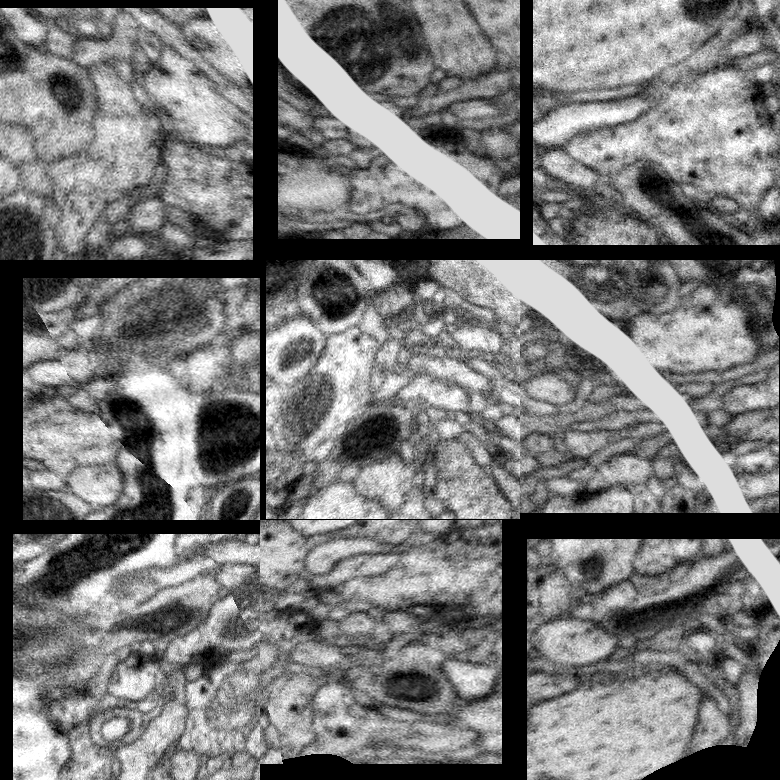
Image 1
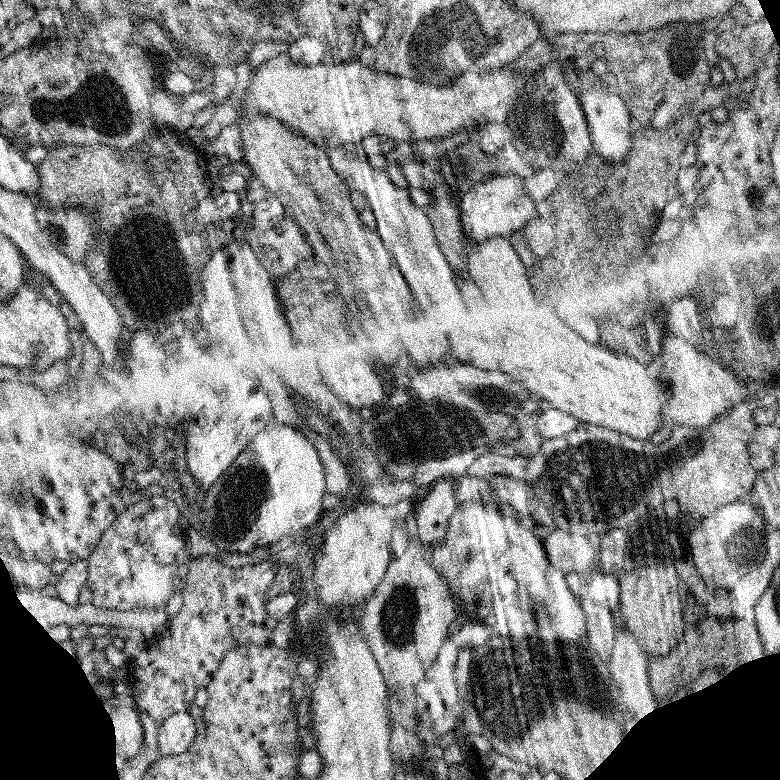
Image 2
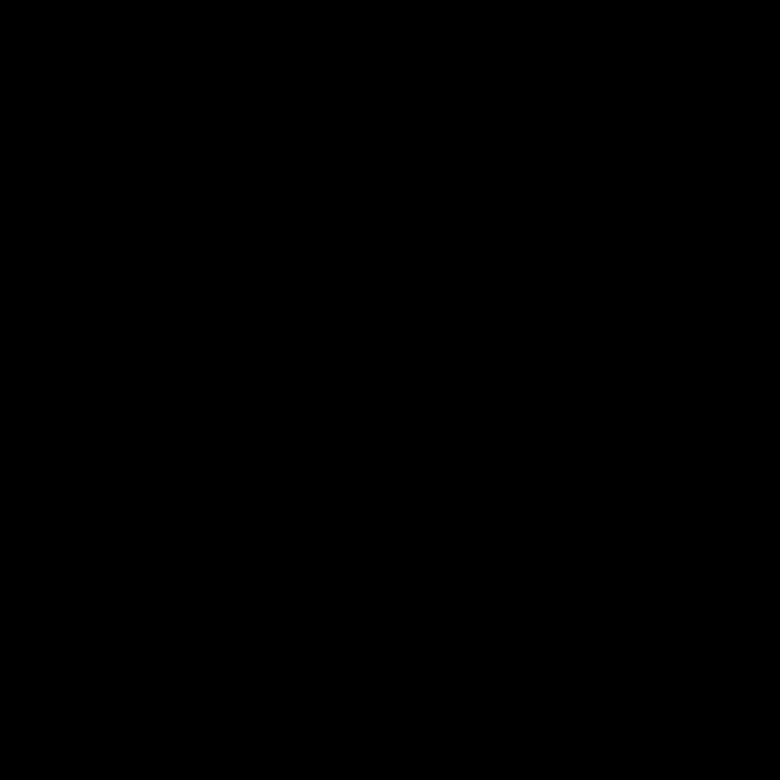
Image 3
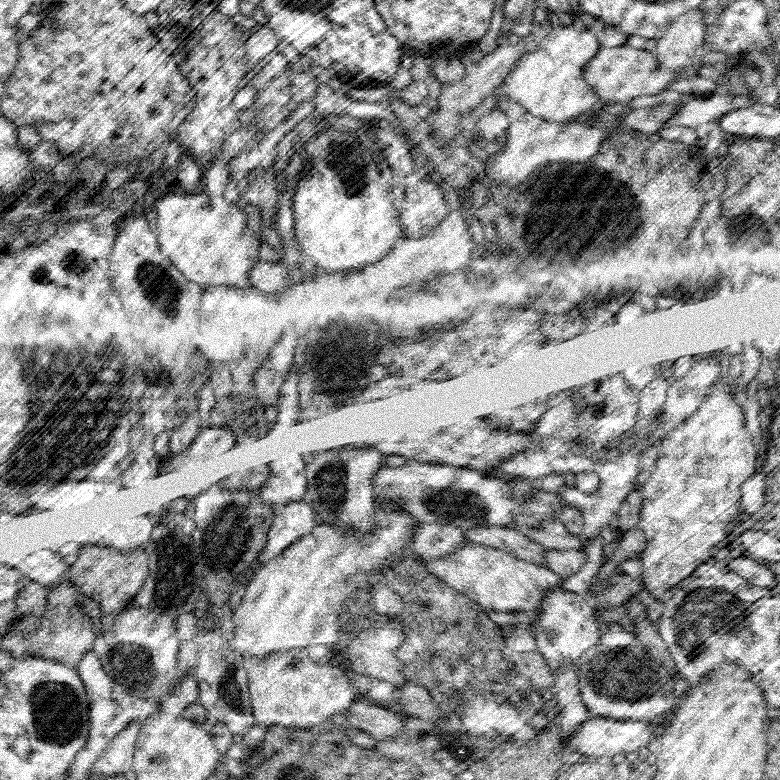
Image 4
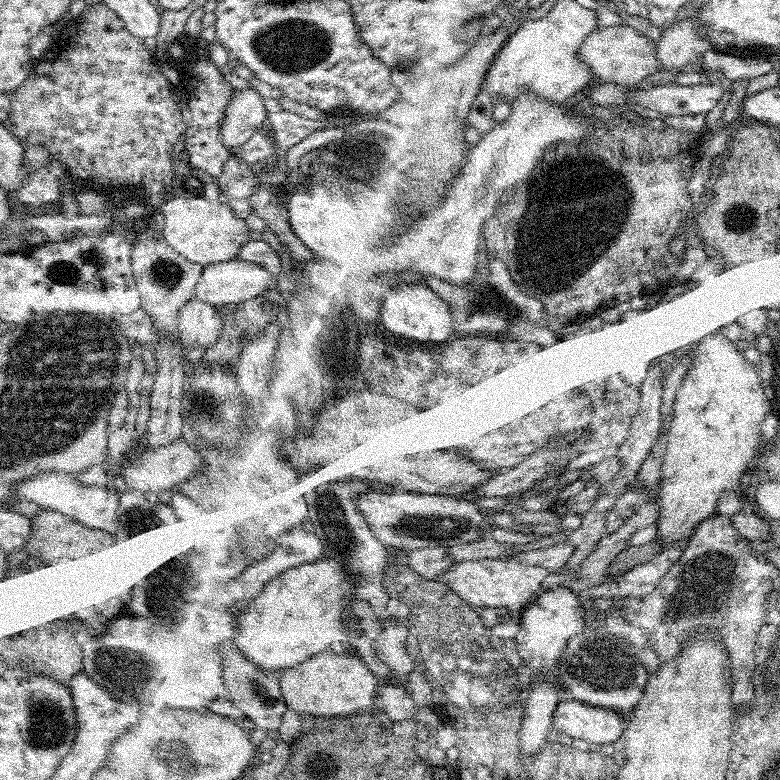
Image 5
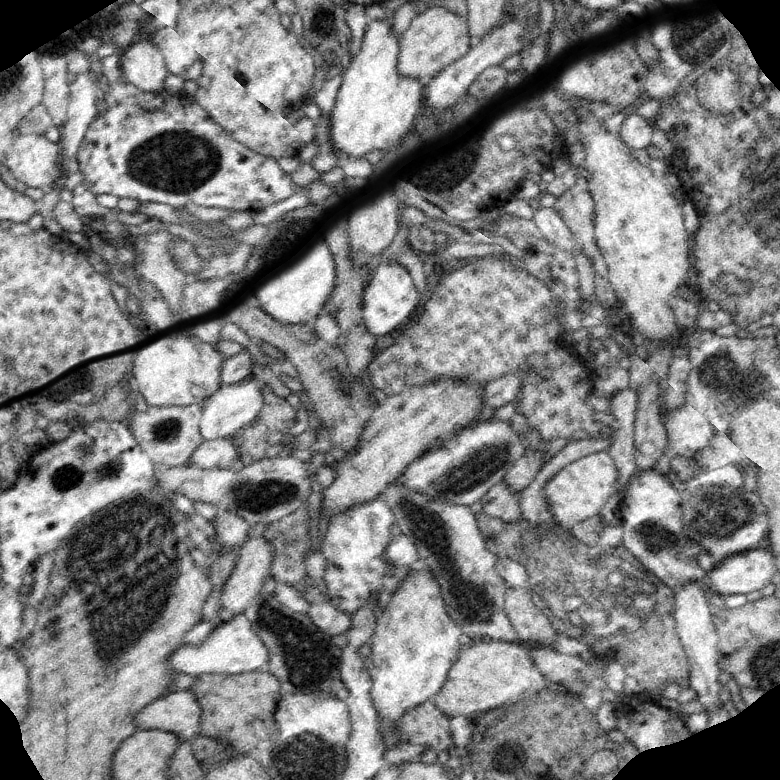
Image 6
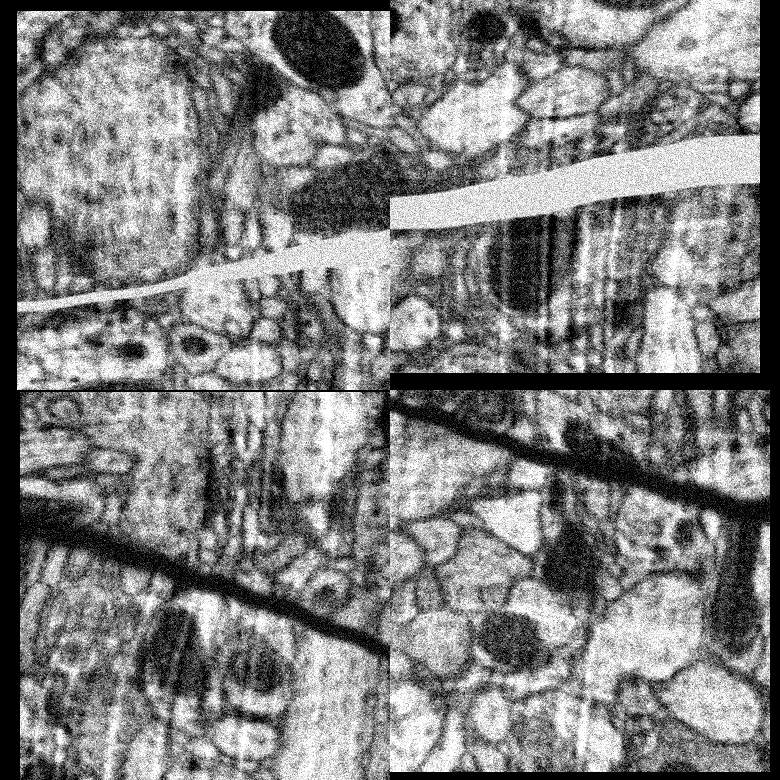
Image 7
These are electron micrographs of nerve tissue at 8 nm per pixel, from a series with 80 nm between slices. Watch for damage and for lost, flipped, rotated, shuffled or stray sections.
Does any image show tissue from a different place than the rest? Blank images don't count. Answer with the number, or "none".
1

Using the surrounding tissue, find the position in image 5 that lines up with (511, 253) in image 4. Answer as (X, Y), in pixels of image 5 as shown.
(507, 269)

